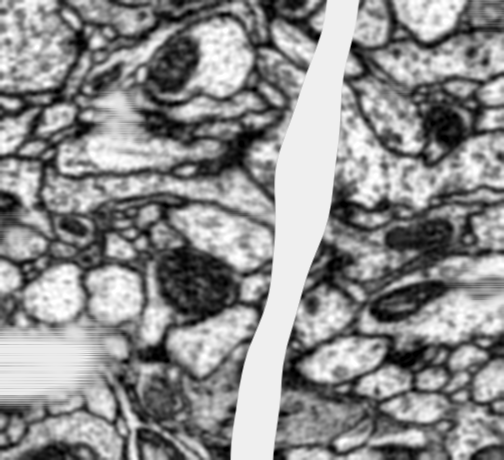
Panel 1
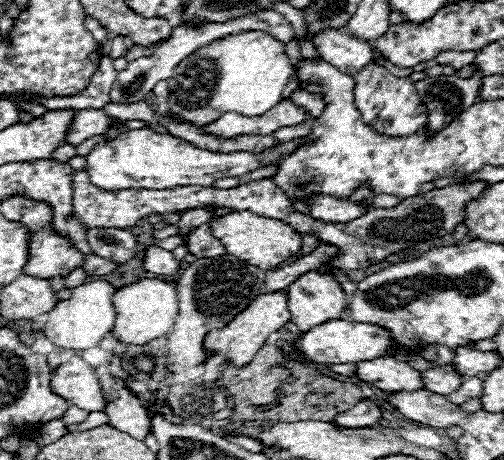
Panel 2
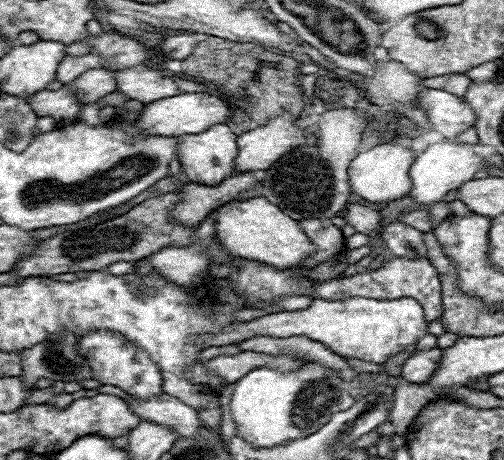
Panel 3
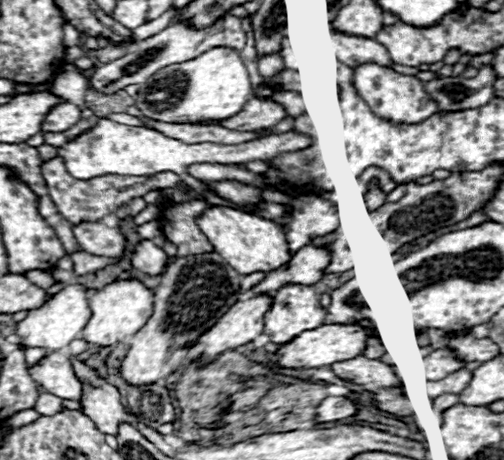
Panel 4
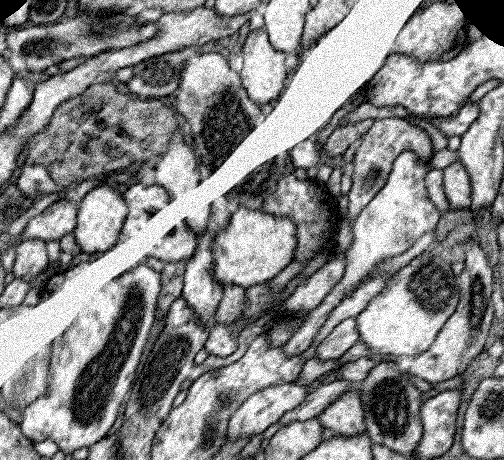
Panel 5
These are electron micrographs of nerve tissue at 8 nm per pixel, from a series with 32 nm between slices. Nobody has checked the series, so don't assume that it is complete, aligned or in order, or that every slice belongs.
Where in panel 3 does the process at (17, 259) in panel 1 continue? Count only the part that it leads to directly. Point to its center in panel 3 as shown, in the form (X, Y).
(464, 240)

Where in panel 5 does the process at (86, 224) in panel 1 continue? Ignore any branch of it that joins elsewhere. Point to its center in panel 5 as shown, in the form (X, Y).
(340, 139)

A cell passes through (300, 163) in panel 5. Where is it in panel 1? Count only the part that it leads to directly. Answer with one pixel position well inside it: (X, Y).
(118, 248)

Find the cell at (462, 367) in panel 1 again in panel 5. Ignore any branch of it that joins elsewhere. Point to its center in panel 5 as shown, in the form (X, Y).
(12, 295)

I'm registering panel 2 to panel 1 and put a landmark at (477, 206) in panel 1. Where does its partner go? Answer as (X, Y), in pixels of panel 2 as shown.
(474, 189)

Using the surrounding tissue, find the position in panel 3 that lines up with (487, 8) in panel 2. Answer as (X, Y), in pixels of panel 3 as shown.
(17, 443)

